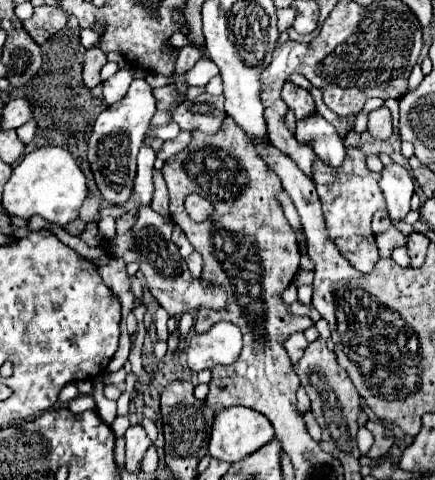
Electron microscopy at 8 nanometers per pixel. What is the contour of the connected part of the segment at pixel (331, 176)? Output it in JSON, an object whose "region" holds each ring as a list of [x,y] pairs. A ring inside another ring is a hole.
{"region":[[[349,146],[345,162],[339,168],[331,168],[321,158],[315,158],[311,178],[323,204],[323,218],[329,238],[355,270],[369,274],[379,260],[375,236],[371,232],[371,218],[381,206],[385,206],[385,200],[381,198],[381,190],[377,184],[379,174],[371,172],[365,166],[365,154],[361,148]]]}

